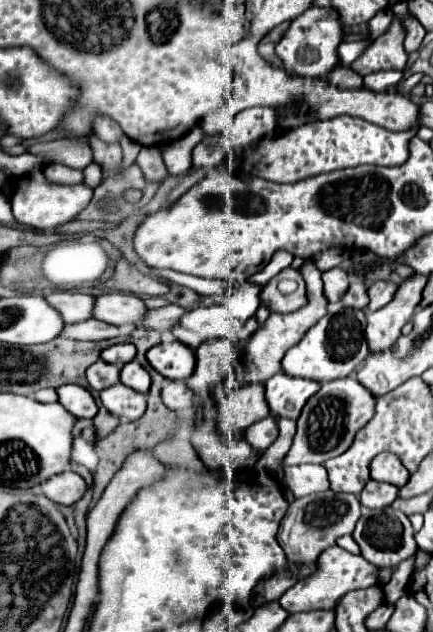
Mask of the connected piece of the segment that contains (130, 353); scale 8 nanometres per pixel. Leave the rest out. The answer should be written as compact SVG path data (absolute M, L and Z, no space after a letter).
M115 344L107 350L103 350L101 354L101 360L109 362L109 364L117 364L117 366L125 366L127 362L131 362L137 354L137 348L133 344Z

